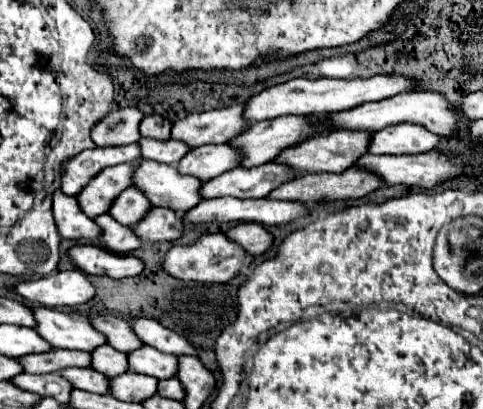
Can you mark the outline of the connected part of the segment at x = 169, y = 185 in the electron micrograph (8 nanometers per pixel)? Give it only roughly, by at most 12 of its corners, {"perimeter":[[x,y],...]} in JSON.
{"perimeter":[[140,162],[134,186],[154,206],[184,214],[202,202],[202,180],[176,166]]}

